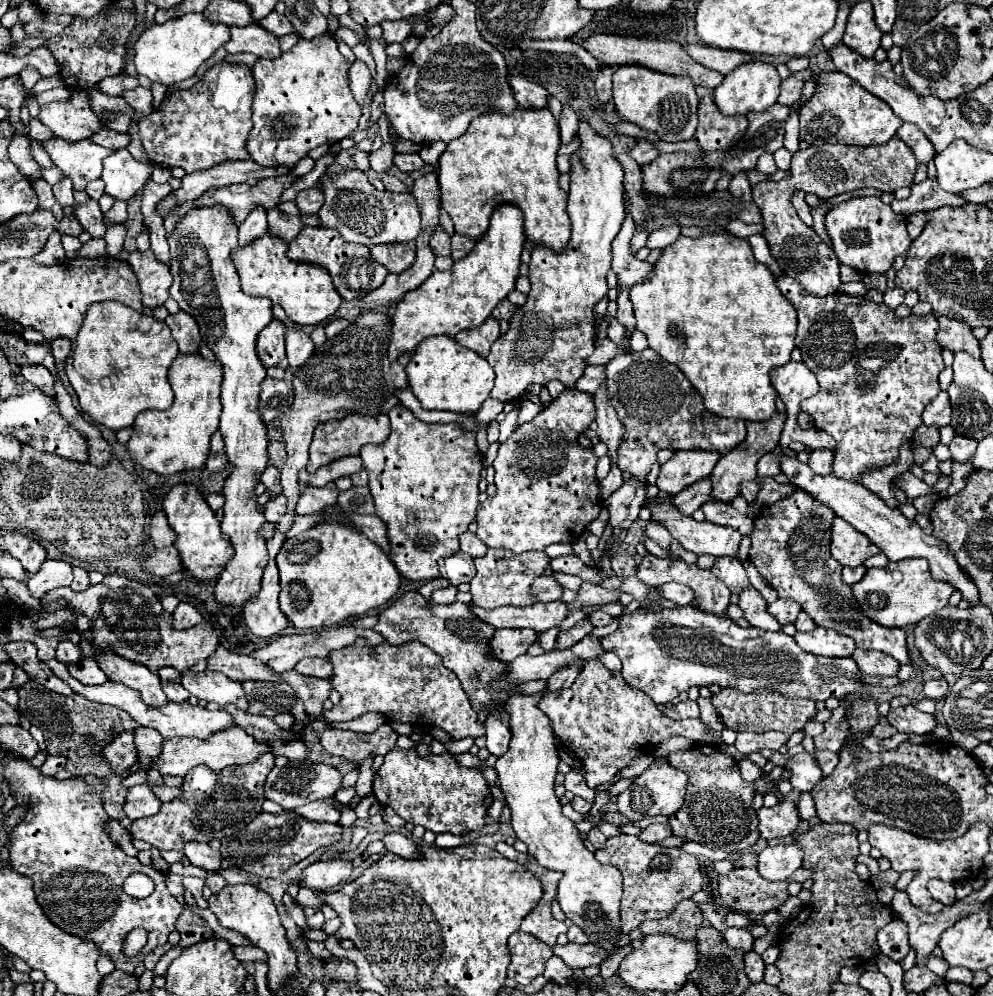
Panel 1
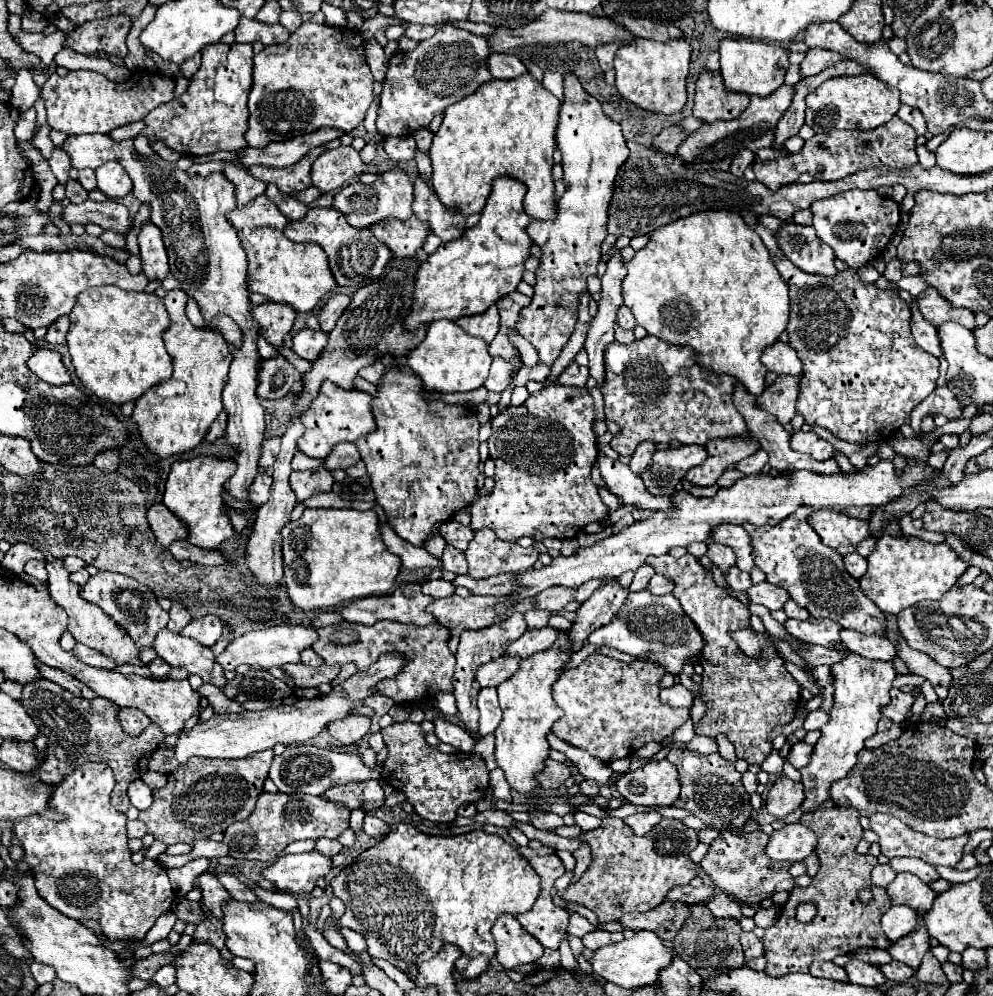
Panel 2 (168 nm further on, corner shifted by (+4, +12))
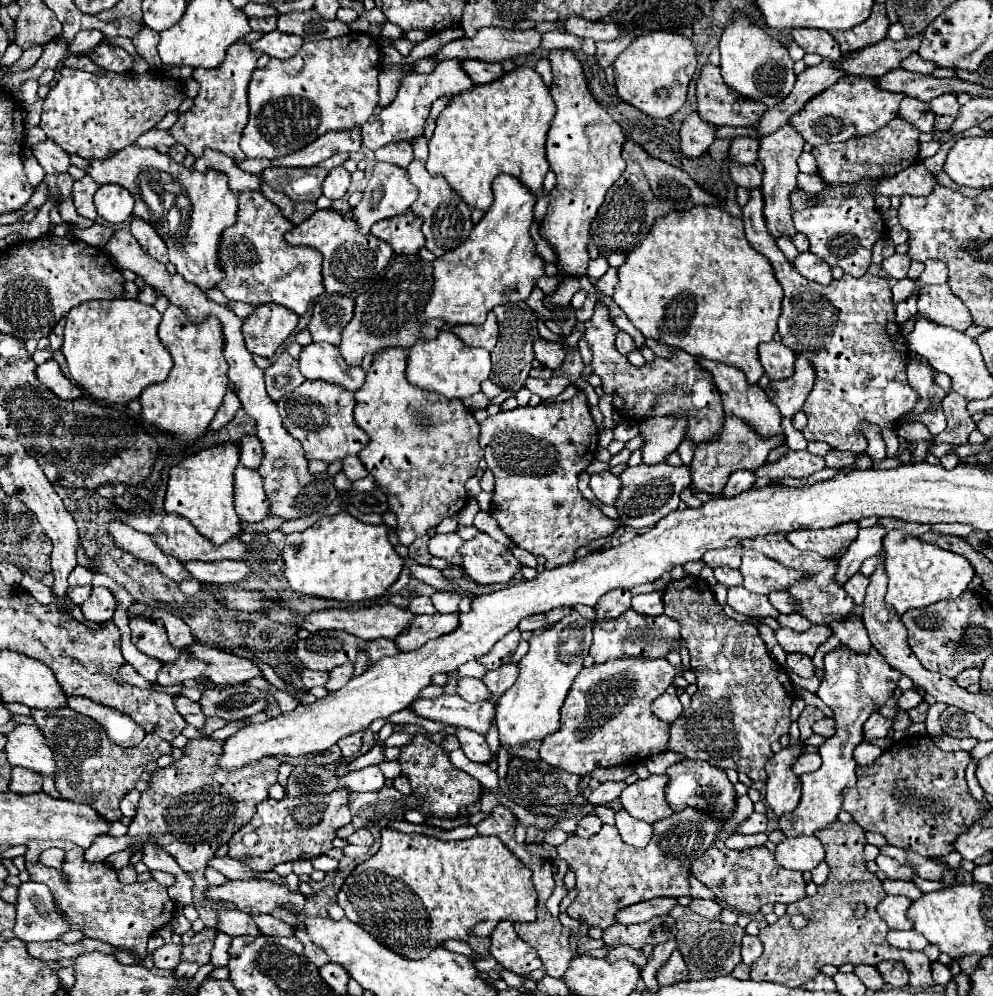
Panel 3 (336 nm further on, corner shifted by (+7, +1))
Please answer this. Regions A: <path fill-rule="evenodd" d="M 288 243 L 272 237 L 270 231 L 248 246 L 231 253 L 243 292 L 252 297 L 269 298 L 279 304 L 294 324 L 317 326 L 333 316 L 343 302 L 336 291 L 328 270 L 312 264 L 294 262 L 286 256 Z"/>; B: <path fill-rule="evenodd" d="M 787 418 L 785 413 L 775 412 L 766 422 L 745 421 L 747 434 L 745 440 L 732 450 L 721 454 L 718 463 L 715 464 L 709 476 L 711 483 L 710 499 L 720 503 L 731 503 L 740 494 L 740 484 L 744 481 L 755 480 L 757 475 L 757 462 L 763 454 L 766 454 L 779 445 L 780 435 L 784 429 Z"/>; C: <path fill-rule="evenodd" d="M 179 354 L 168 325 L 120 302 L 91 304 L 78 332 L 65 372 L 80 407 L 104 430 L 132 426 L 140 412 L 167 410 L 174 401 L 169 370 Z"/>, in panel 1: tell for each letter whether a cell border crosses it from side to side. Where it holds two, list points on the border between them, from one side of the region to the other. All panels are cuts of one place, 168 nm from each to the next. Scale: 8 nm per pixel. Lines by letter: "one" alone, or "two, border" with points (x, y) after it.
A: one
B: one
C: one

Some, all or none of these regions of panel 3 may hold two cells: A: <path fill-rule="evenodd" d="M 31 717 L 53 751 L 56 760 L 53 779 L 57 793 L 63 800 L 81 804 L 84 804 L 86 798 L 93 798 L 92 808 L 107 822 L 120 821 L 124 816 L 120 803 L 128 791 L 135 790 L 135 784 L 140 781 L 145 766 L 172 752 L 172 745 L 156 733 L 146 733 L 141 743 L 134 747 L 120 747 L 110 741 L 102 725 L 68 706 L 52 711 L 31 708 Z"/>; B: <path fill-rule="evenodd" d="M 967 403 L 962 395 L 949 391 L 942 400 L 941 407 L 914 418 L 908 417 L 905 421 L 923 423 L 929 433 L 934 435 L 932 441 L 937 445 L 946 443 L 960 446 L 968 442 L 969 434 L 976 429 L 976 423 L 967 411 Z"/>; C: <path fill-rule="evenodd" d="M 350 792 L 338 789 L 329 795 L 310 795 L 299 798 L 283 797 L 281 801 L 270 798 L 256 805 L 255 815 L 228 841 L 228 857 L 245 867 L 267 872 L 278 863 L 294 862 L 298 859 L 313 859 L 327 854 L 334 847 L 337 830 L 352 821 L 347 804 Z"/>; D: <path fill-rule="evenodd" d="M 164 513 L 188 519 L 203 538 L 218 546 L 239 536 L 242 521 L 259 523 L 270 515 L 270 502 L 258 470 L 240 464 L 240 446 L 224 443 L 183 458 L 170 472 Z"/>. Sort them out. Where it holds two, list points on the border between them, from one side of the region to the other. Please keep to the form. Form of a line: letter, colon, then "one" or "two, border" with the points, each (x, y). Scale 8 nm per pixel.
A: one
B: two, border (941, 407), (945, 418), (945, 427), (934, 436)
C: one
D: two, border (240, 464), (234, 470), (233, 507), (236, 514), (242, 520)

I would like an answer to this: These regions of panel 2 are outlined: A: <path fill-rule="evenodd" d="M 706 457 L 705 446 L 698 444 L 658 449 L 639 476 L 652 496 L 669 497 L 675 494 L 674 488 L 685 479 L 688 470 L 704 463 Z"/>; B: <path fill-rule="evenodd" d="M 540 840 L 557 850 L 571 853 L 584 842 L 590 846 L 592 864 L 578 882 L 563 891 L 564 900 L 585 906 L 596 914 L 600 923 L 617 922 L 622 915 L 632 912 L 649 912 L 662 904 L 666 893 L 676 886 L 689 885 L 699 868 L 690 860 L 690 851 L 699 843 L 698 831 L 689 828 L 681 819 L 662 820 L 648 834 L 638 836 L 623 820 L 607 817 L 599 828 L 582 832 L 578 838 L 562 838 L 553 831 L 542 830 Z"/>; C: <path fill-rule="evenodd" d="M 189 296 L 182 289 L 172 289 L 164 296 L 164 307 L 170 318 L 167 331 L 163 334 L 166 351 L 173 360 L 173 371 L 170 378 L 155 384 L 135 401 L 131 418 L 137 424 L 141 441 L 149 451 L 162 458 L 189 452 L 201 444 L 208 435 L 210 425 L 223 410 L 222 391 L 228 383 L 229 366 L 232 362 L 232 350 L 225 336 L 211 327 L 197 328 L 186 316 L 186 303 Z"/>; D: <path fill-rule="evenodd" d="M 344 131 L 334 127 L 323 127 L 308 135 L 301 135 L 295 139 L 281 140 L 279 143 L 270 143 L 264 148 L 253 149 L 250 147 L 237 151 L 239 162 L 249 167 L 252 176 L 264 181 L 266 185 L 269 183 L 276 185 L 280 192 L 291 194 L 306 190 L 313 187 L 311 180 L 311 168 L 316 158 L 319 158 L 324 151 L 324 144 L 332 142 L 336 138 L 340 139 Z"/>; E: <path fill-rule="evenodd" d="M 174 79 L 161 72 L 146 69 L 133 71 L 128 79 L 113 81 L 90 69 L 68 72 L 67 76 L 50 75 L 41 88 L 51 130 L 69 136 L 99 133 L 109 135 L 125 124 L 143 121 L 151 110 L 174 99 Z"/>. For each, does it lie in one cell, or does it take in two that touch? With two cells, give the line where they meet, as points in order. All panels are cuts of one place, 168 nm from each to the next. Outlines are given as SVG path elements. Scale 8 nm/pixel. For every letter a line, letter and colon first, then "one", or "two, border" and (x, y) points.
A: one
B: one
C: one
D: two, border (323, 146), (310, 149), (287, 166), (276, 167), (255, 163), (249, 167)
E: one

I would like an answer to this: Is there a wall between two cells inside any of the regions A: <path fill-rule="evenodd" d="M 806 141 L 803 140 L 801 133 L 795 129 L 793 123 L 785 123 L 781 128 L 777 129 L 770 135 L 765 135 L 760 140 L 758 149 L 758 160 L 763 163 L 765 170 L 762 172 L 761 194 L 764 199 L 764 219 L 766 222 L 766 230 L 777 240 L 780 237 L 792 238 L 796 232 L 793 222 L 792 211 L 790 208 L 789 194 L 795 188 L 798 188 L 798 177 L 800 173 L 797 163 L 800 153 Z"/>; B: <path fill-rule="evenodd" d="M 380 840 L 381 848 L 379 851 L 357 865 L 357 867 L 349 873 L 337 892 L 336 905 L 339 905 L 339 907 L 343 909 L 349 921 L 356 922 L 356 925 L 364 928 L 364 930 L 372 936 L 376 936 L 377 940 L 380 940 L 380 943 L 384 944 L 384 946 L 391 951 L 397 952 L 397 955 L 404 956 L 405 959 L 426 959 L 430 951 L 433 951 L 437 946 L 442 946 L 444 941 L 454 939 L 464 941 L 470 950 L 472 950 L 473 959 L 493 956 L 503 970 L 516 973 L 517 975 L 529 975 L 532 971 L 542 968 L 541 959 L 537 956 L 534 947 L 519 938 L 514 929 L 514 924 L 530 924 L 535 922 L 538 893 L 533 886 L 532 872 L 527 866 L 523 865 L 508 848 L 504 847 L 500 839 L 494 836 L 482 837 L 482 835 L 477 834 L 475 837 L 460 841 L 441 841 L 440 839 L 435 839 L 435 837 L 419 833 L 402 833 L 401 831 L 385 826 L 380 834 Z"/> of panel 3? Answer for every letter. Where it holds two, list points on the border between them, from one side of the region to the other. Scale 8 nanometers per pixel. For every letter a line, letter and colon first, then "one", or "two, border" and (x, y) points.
A: one
B: two, border (513, 924), (509, 920), (504, 919), (490, 933), (489, 949), (491, 955)

